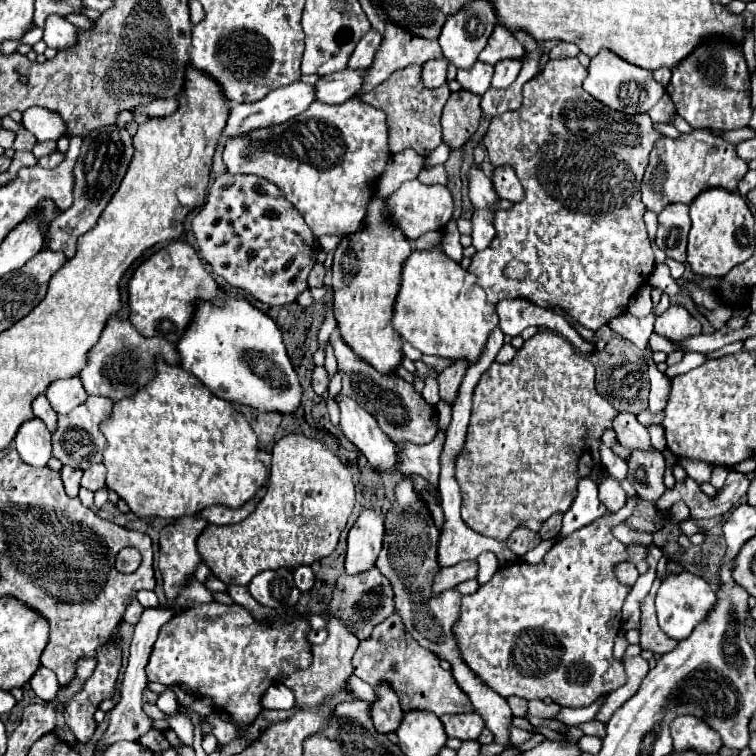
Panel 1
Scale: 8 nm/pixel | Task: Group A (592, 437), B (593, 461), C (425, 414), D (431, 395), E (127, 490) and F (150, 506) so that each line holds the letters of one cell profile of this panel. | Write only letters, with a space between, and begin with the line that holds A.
A B
C
D
E F

